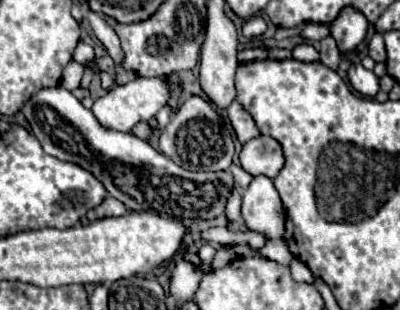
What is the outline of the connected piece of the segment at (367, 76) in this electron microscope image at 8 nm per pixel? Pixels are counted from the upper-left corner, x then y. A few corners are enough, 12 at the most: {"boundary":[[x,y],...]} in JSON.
{"boundary":[[353,63],[349,83],[365,97],[375,97],[379,77]]}

